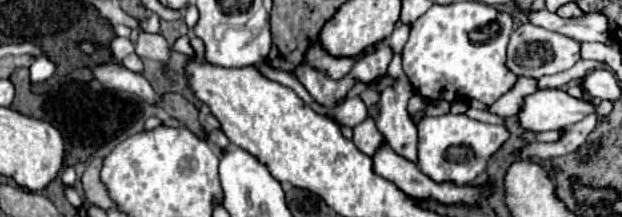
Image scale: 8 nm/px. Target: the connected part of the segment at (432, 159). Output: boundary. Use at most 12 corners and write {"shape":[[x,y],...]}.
{"shape":[[466,114],[424,116],[420,170],[472,182],[506,142],[504,126]]}

